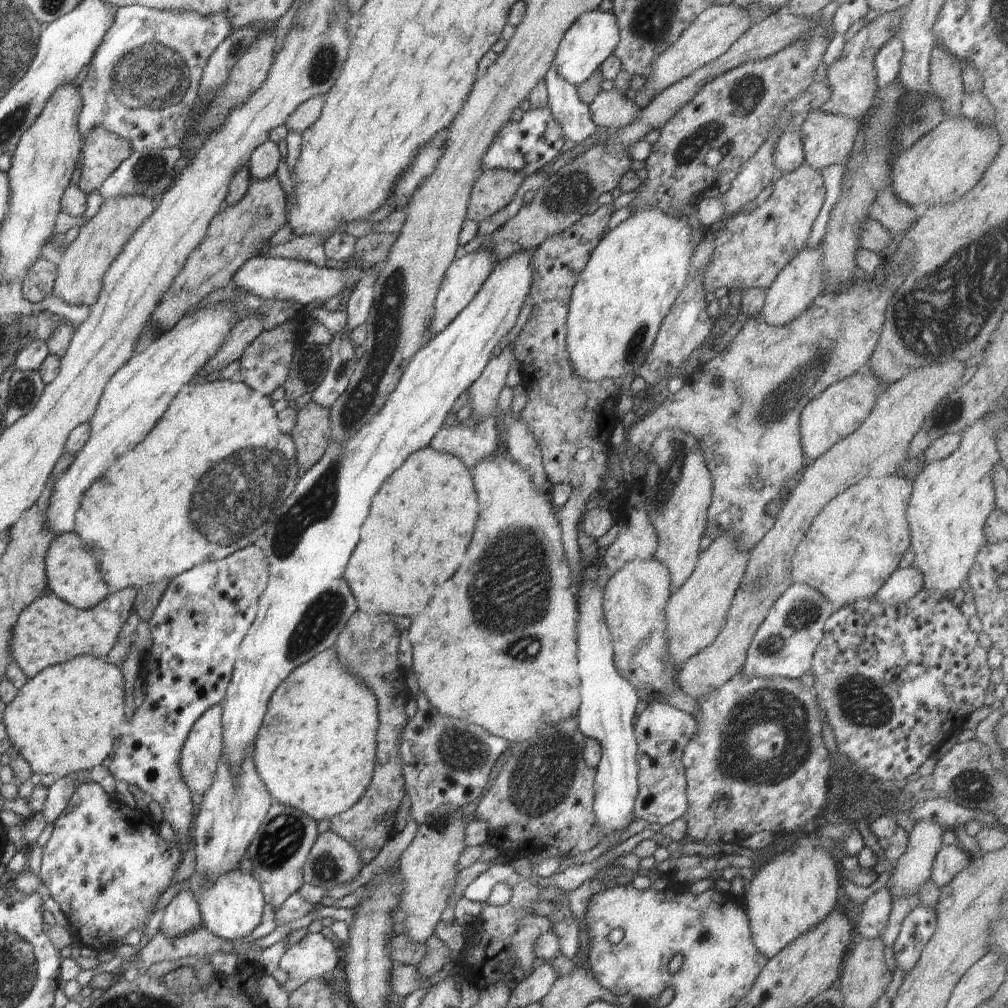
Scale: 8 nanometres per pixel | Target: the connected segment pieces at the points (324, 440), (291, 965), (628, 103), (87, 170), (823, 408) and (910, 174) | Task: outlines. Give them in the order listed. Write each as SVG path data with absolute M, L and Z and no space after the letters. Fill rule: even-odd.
M308 402L297 411L296 426L289 436L296 446L298 477L302 479L326 453L330 441L329 409L316 402Z
M309 933L300 944L288 948L280 960L279 968L287 974L282 986L288 994L306 984L308 980L322 979L338 966L337 942L321 933Z
M616 88L609 92L601 91L588 108L592 122L609 130L628 126L640 116L640 109L634 106L630 96L624 96Z
M104 128L90 130L86 140L83 140L80 161L82 175L77 184L78 188L86 195L92 190L99 190L104 180L111 176L132 152L128 140L114 136Z
M866 369L858 374L852 374L844 378L842 382L832 384L817 398L814 398L799 415L799 432L802 444L802 452L808 463L818 460L822 454L826 454L830 448L834 448L838 442L851 436L862 422L872 412L878 392L886 387L880 384L880 378L870 374Z
M962 116L945 118L894 159L892 192L900 202L918 209L952 204L968 195L994 163L1001 148L997 131Z

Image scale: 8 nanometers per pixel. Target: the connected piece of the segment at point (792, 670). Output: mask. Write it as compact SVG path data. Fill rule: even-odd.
M792 584L784 592L754 634L742 672L746 678L786 678L798 680L812 668L814 654L824 636L826 620L836 609L814 588Z

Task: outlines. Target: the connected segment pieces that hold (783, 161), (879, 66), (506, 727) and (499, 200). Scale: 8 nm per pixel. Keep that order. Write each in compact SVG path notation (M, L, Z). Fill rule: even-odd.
M784 132L774 150L774 165L779 173L790 173L806 164L801 138L795 132Z
M892 36L874 58L874 68L877 73L877 89L886 88L890 82L899 77L900 64L904 50L901 40Z
M502 449L480 460L474 470L470 470L470 476L474 480L480 508L464 556L468 560L462 560L456 574L448 580L452 586L434 594L430 612L412 620L414 624L408 636L414 648L411 670L416 672L420 692L440 714L474 724L488 734L514 744L530 740L538 730L577 716L581 698L576 659L579 616L576 588L572 586L556 509L551 505L550 495L542 494L532 484L524 466ZM532 642L536 644L530 650L536 652L530 652L530 660L512 658Z
M483 170L470 194L467 219L478 224L490 219L513 200L525 178L512 170Z

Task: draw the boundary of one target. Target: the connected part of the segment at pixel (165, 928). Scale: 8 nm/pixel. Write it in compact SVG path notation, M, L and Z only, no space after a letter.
M190 890L178 892L164 912L164 920L160 924L162 930L168 938L176 938L182 934L188 934L202 925L202 916L198 907L198 902L194 900Z

